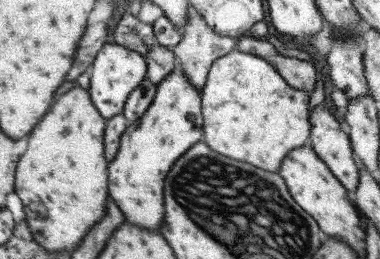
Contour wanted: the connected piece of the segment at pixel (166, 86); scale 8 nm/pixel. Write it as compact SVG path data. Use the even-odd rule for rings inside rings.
M172 69L157 83L144 115L129 123L122 132L116 155L107 162L107 195L129 225L148 231L157 231L163 225L164 177L174 161L203 135L200 96L201 93L186 81L180 69Z

